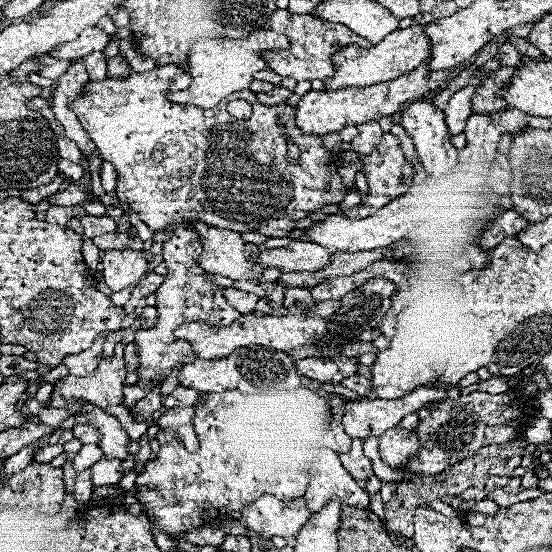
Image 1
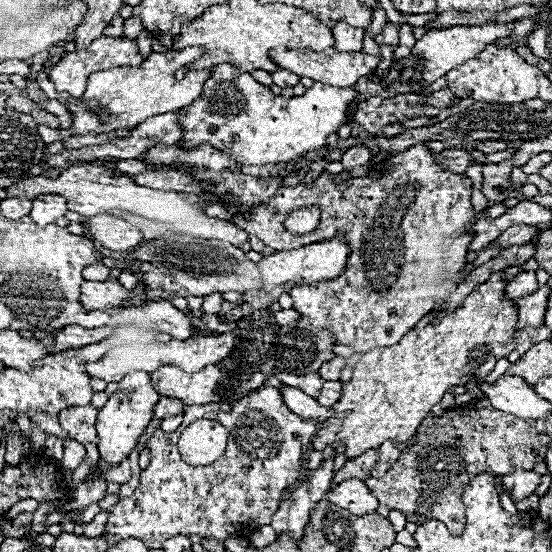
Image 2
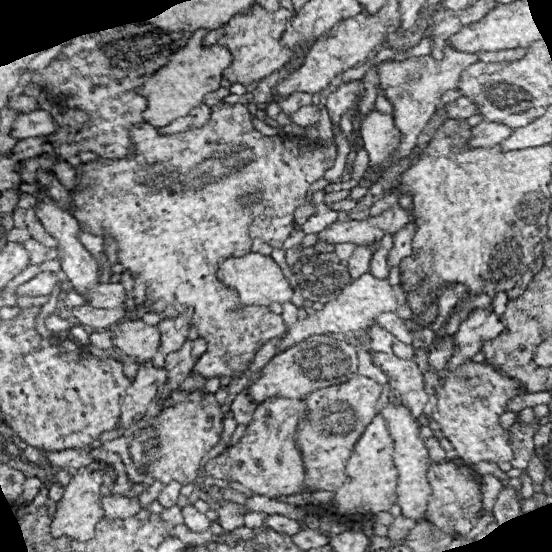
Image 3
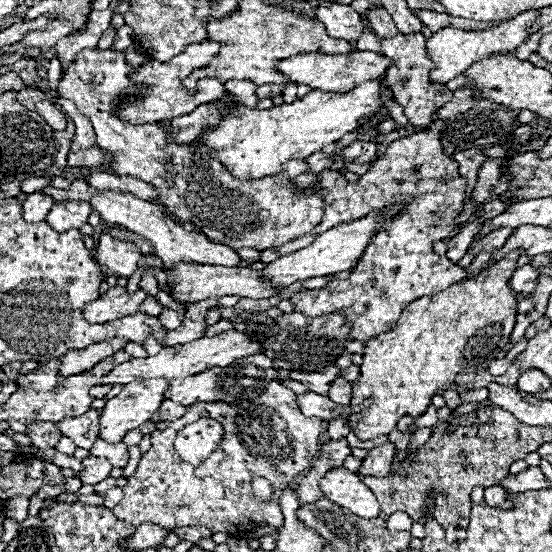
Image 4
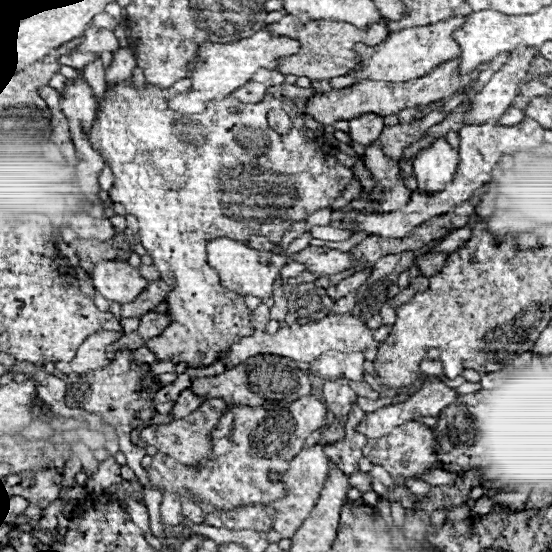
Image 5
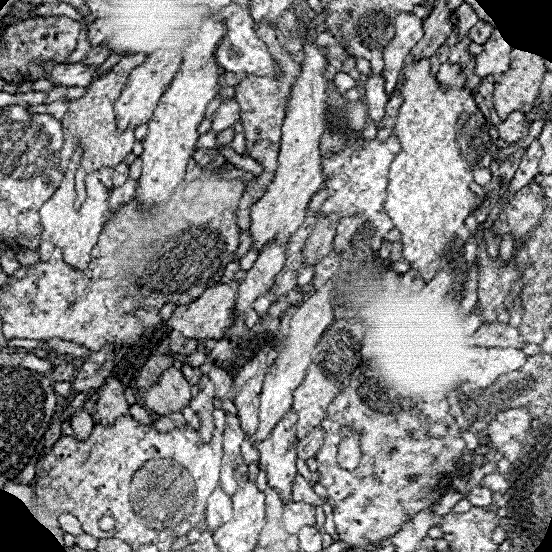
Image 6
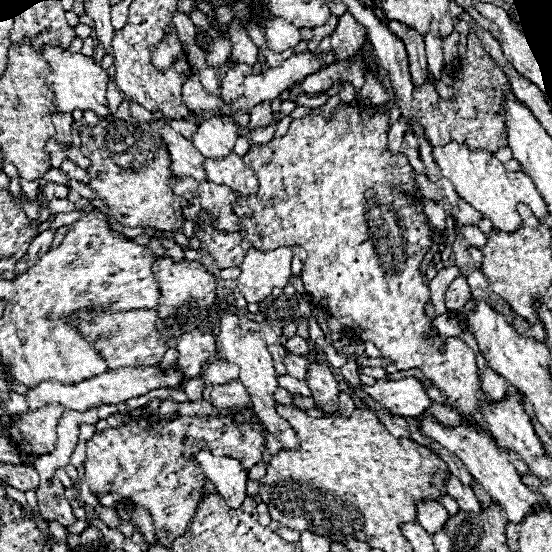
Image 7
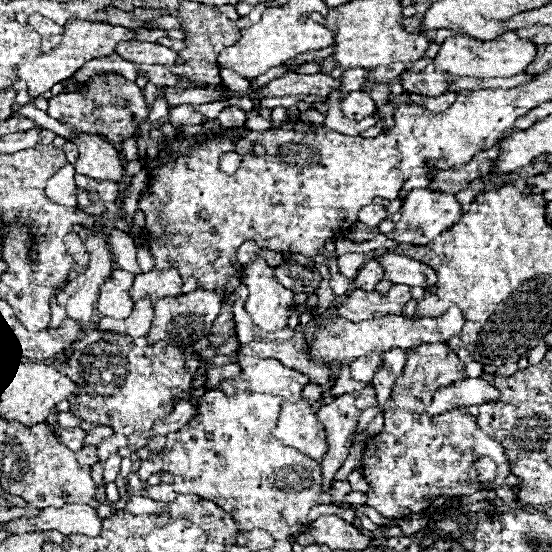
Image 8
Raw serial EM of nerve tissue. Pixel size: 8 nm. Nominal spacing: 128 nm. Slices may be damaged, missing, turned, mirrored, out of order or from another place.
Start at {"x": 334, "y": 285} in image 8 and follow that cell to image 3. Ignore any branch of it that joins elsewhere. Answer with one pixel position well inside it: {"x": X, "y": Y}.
{"x": 345, "y": 253}

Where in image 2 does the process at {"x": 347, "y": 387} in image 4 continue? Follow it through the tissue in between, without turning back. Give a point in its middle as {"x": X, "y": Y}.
{"x": 330, "y": 392}

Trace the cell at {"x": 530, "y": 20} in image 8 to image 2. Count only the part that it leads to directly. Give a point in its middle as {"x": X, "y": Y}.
{"x": 440, "y": 50}

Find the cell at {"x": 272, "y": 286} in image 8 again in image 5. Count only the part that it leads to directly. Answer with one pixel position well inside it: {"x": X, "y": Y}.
{"x": 245, "y": 271}

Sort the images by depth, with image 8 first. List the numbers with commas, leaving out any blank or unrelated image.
8, 7, 3, 5, 1, 6, 4, 2

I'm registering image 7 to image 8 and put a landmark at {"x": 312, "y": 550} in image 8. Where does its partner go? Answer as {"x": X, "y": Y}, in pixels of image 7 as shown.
{"x": 14, "y": 406}

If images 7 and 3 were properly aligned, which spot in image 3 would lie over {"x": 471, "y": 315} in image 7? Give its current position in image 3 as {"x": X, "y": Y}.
{"x": 311, "y": 81}

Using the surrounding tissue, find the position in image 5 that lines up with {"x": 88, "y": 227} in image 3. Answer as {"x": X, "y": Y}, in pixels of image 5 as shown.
{"x": 114, "y": 159}

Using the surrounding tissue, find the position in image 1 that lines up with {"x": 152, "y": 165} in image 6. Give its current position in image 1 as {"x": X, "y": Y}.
{"x": 294, "y": 113}

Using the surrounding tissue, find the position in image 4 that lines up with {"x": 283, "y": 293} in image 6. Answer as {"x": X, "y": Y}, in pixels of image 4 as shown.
{"x": 264, "y": 305}

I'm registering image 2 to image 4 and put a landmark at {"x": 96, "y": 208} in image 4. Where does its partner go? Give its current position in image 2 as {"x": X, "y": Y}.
{"x": 84, "y": 203}

